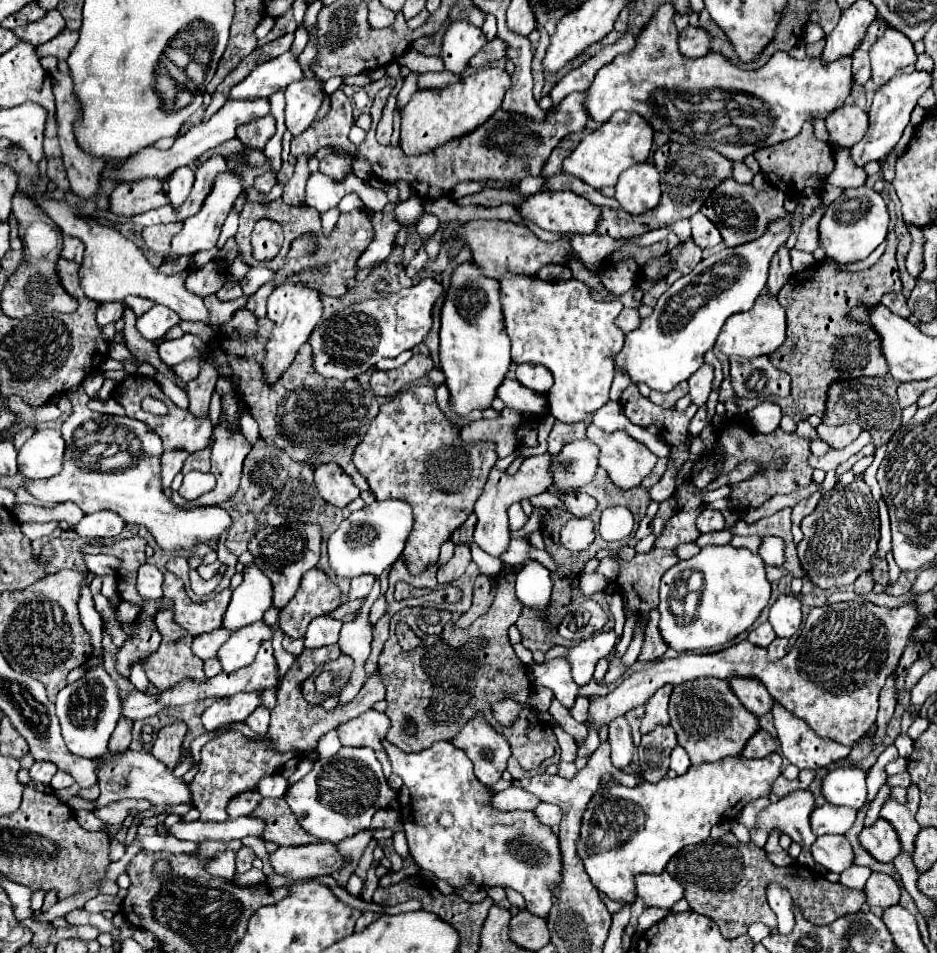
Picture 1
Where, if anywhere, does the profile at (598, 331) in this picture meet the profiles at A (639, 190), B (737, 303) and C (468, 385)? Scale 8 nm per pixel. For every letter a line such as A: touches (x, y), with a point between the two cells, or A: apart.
A: apart
B: touches (616, 353)
C: touches (504, 321)

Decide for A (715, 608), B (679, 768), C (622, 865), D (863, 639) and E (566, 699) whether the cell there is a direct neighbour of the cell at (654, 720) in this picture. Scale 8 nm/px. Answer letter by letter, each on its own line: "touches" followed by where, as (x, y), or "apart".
A: apart
B: apart
C: apart
D: touches (657, 691)
E: apart

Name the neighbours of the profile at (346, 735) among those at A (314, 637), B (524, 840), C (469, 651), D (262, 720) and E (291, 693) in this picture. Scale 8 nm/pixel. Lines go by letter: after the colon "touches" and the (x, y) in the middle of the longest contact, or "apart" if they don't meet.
A: apart
B: touches (386, 755)
C: touches (389, 724)
D: apart
E: touches (353, 717)

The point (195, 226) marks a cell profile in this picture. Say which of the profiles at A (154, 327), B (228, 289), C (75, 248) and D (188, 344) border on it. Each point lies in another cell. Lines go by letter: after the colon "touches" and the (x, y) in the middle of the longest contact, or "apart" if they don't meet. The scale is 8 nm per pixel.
A: apart
B: apart
C: apart
D: apart

